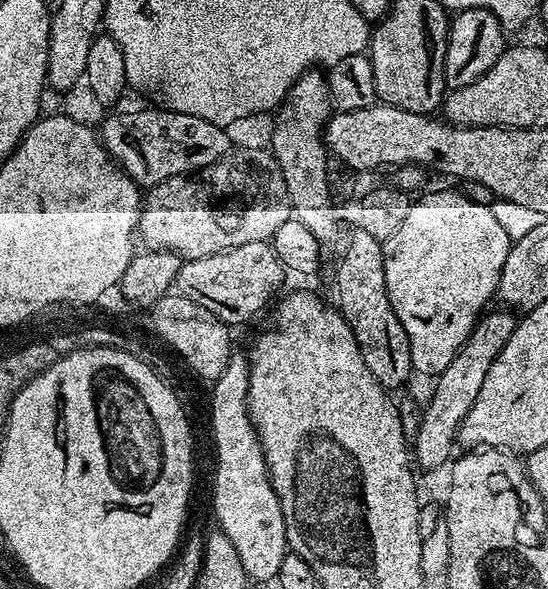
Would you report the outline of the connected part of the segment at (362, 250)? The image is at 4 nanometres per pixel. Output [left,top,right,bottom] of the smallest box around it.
[335,231,414,390]

